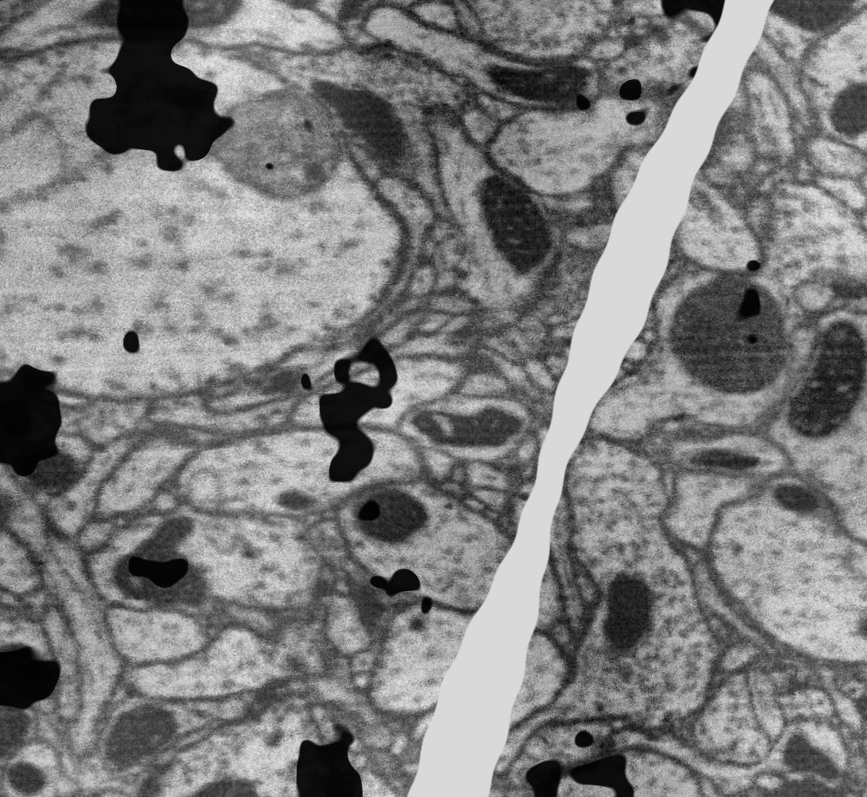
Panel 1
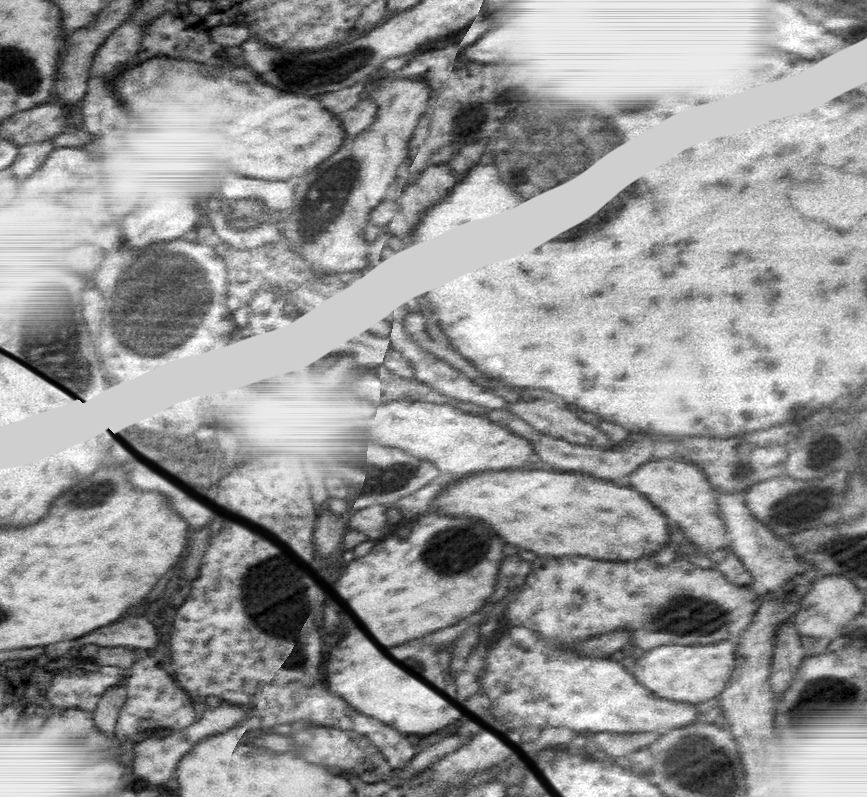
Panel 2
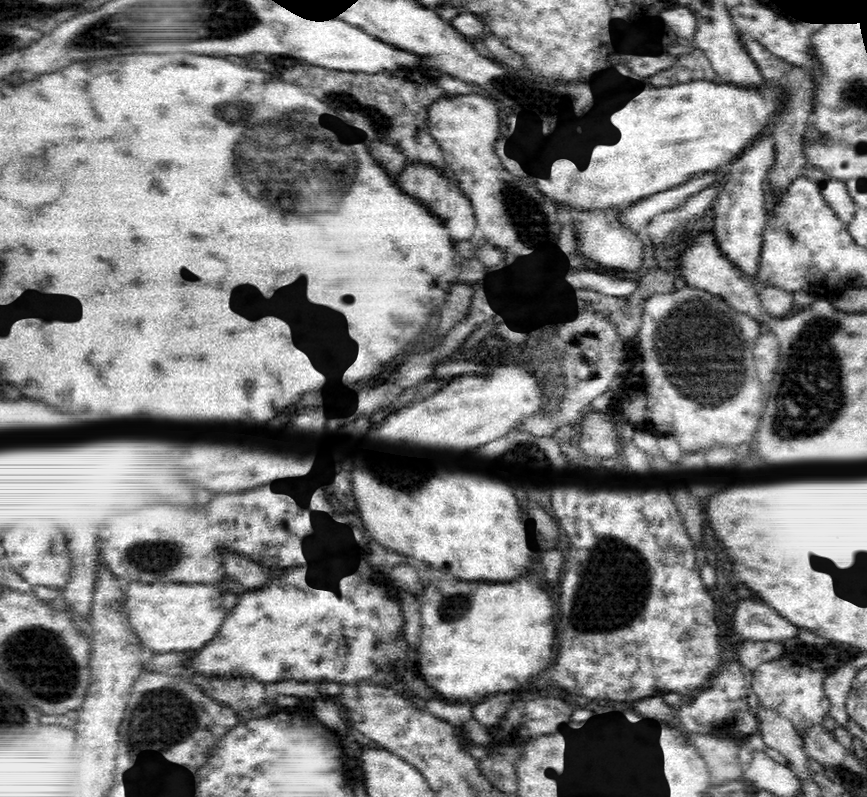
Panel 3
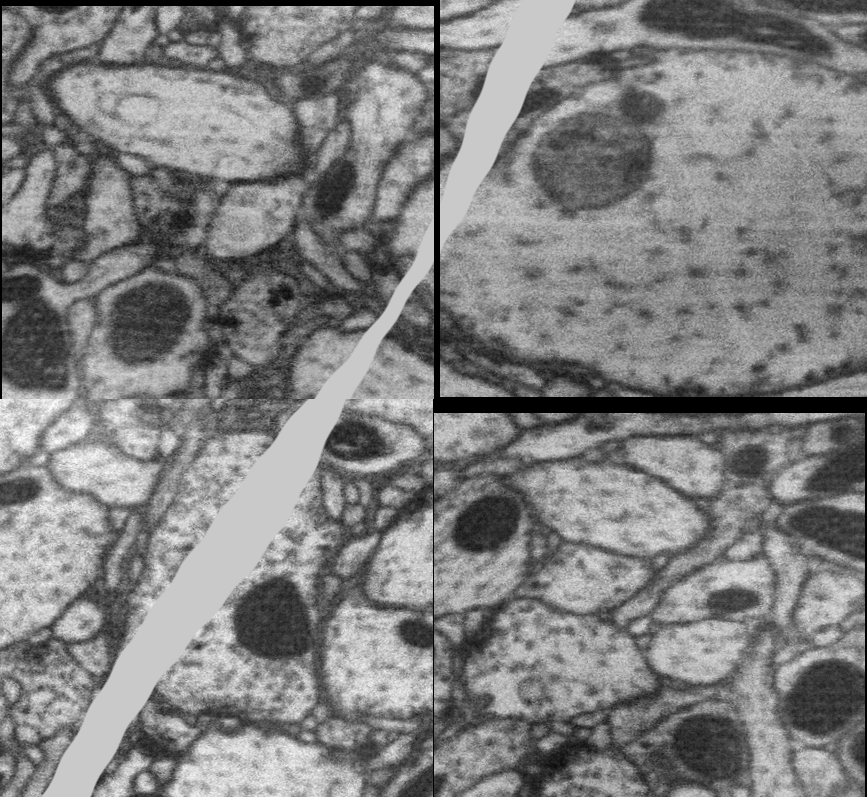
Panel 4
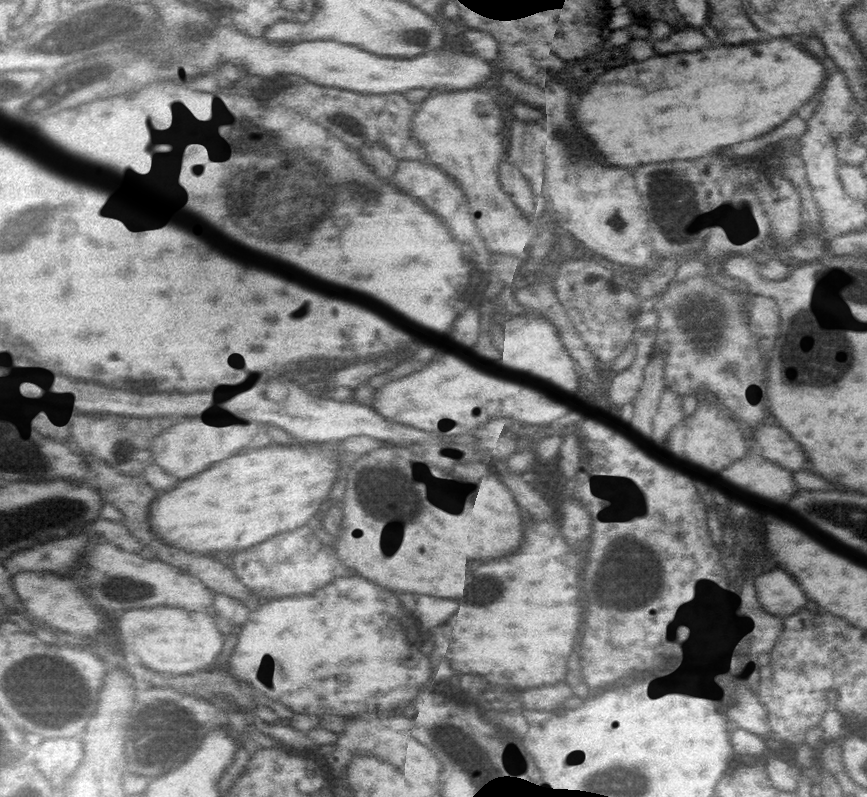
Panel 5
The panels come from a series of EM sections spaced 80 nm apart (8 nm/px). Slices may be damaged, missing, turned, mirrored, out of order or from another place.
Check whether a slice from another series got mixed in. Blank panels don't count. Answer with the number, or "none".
none

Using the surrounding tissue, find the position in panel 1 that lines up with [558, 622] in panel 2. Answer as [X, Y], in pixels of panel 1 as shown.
[276, 582]

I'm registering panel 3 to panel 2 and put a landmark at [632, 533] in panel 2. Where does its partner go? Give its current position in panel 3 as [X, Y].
[228, 458]

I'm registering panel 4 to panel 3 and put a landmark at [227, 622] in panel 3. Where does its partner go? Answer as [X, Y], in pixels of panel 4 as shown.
[645, 662]

